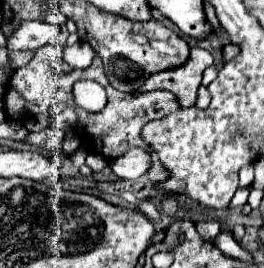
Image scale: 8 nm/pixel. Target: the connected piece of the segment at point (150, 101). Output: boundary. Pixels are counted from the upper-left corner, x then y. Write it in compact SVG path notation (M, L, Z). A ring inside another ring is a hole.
M106 83L106 93L108 93L108 103L100 113L88 113L88 111L76 107L76 111L80 115L78 127L82 129L84 139L90 145L90 151L102 153L102 157L106 157L106 159L116 159L116 157L124 155L130 147L146 145L144 139L140 137L142 127L152 119L162 119L164 115L170 115L172 111L180 109L180 105L176 103L176 97L168 91L148 91L144 95L126 95L126 93L112 89Z

